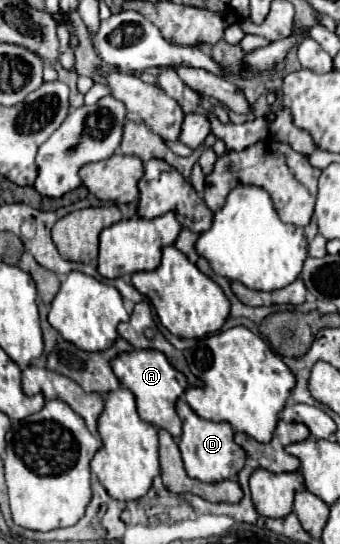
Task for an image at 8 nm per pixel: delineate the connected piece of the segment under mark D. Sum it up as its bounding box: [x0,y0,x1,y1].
[176,399,246,483]

